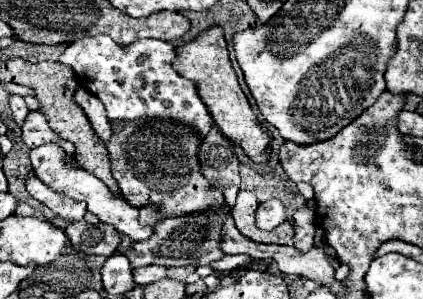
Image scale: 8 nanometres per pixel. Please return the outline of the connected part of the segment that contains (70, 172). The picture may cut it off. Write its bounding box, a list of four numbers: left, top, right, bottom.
[30,142,160,240]

